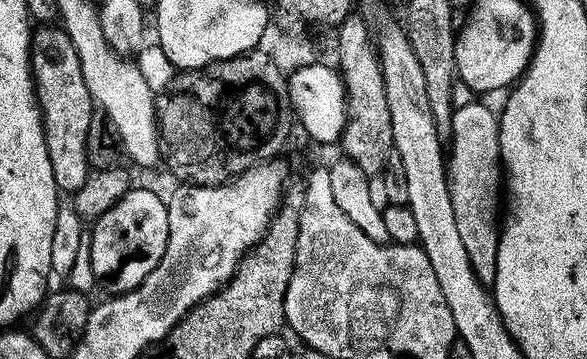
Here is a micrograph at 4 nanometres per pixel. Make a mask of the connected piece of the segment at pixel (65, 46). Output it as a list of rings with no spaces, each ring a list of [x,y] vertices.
[[[42,26],[31,35],[30,75],[34,77],[34,98],[42,111],[42,129],[48,146],[48,162],[52,162],[52,178],[56,178],[59,193],[72,194],[84,186],[84,178],[88,178],[92,170],[86,153],[86,139],[96,105],[88,86],[84,86],[76,46],[72,46],[61,27]]]

